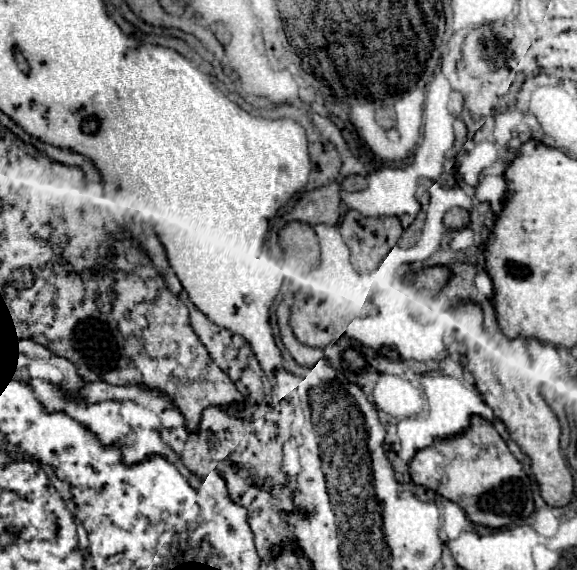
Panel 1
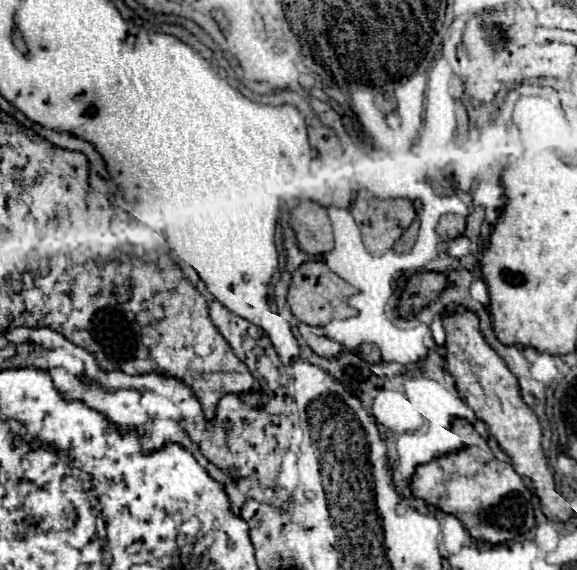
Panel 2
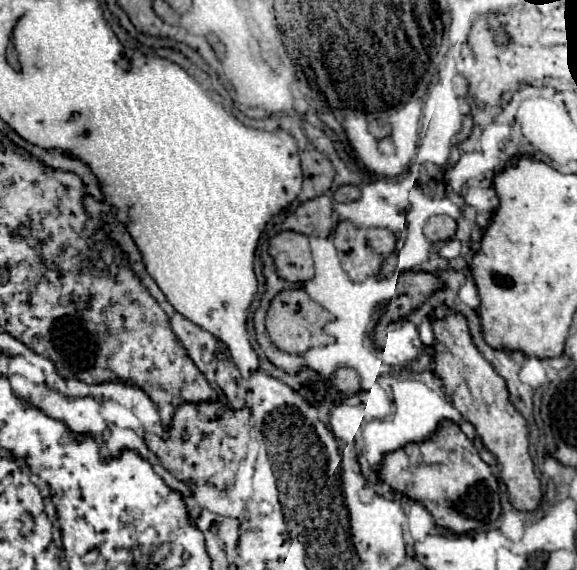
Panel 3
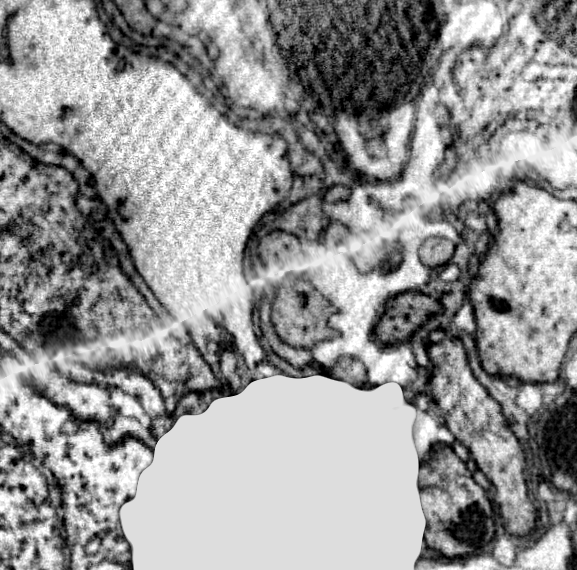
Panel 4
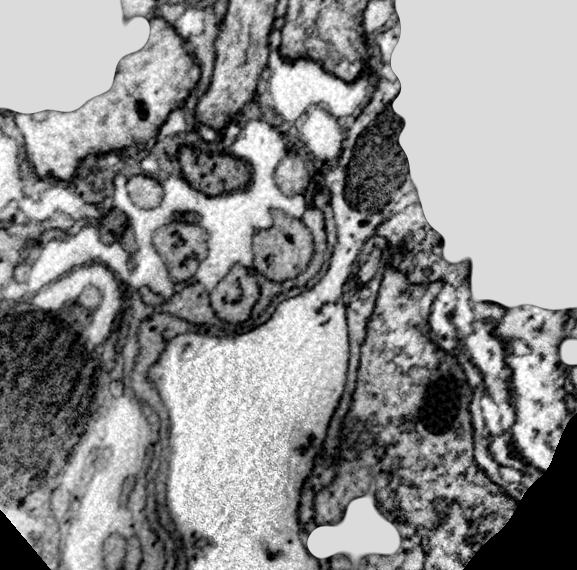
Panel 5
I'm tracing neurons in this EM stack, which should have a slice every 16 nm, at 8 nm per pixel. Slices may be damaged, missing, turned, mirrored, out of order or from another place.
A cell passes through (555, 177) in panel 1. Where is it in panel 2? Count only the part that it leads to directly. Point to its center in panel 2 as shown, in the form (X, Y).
(547, 255)

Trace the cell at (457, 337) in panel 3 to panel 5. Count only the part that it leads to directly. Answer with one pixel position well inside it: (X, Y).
(242, 46)

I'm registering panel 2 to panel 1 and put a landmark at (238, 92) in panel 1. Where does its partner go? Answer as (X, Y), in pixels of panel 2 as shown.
(238, 77)

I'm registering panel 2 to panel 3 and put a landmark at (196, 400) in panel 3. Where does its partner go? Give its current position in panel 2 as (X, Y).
(238, 388)

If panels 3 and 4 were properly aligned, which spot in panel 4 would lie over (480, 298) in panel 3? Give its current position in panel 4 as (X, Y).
(476, 321)

